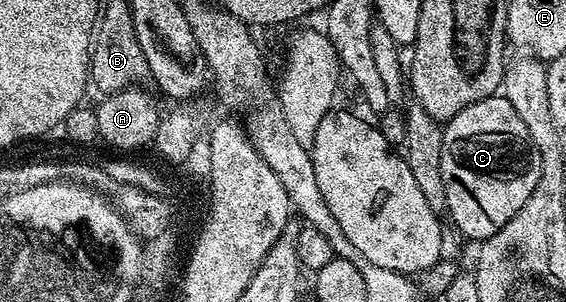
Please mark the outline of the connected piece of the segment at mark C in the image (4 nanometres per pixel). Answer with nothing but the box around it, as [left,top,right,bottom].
[440,96,540,240]

